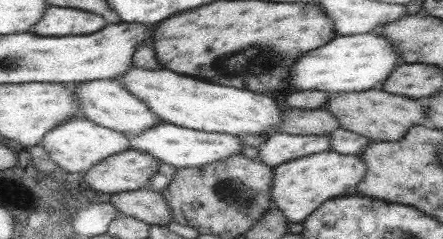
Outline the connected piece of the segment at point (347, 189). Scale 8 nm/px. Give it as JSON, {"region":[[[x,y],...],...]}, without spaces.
{"region":[[[334,150],[320,152],[282,163],[273,168],[272,191],[274,207],[286,217],[289,222],[303,223],[313,212],[328,199],[346,195],[355,195],[360,178],[364,176],[364,166],[356,155],[344,155]]]}

